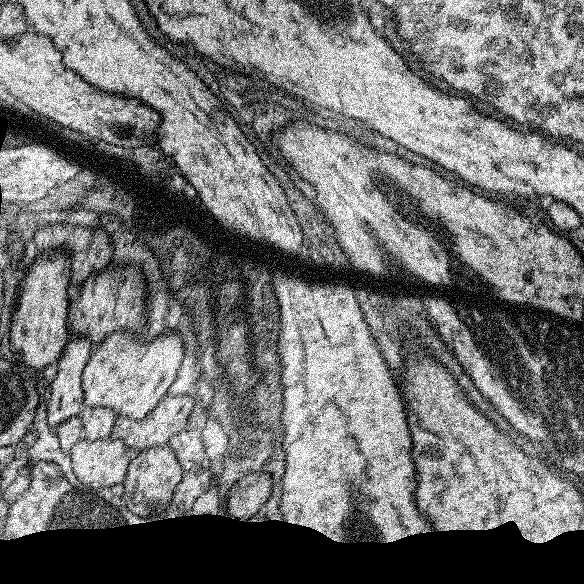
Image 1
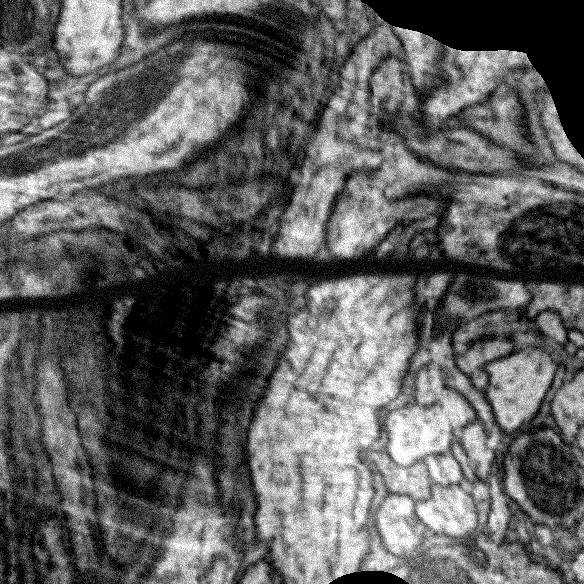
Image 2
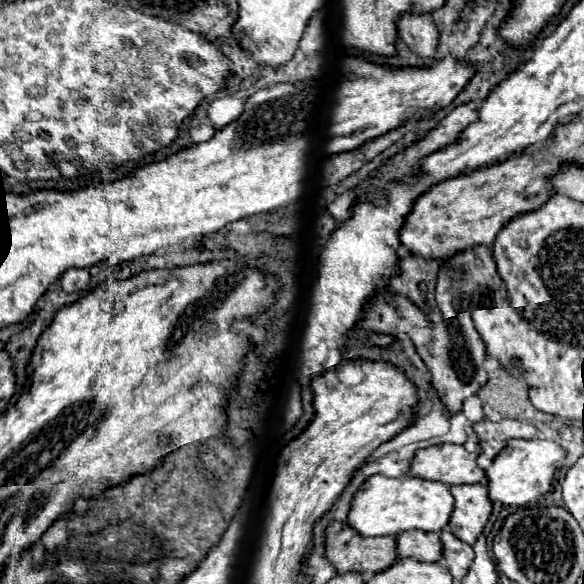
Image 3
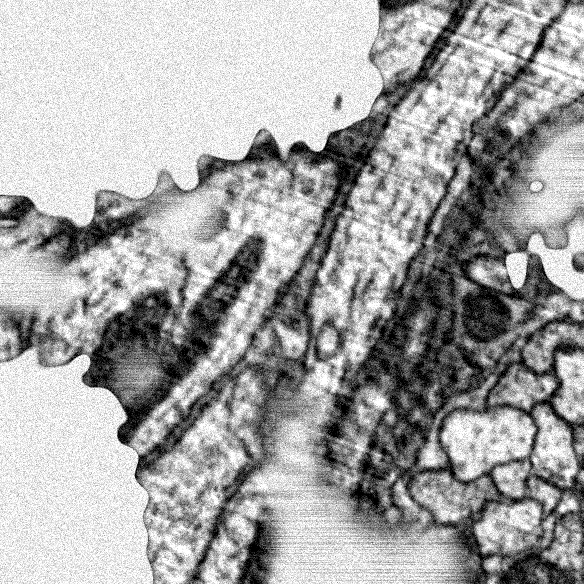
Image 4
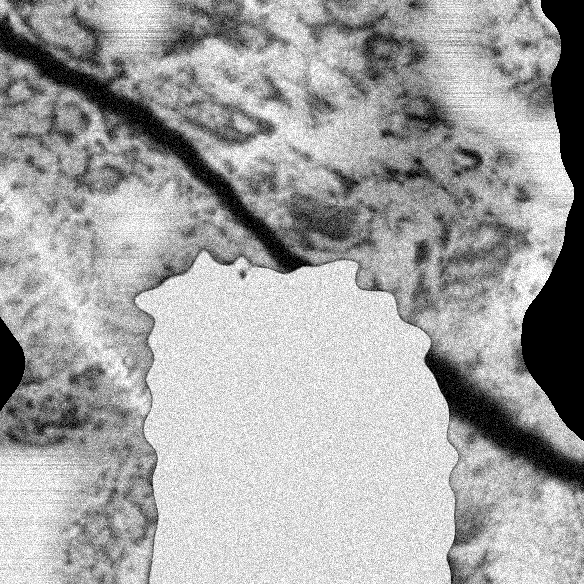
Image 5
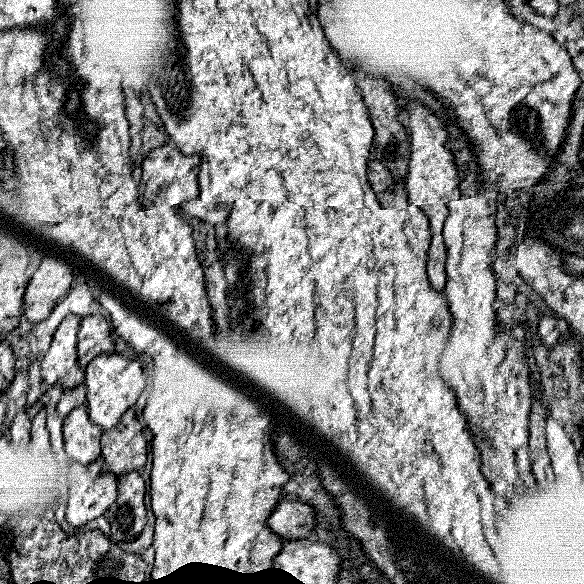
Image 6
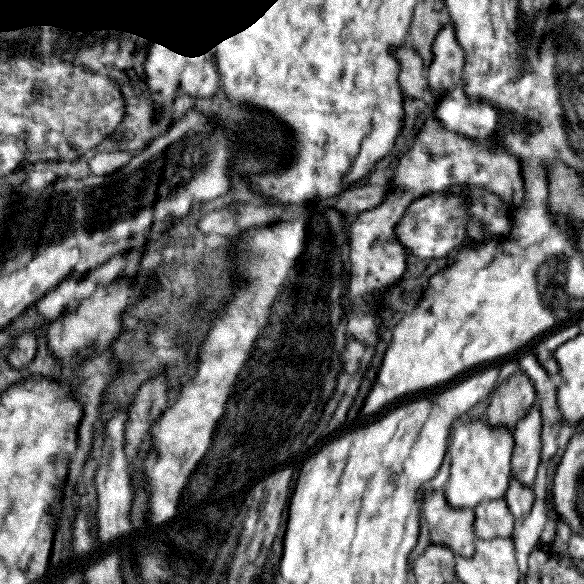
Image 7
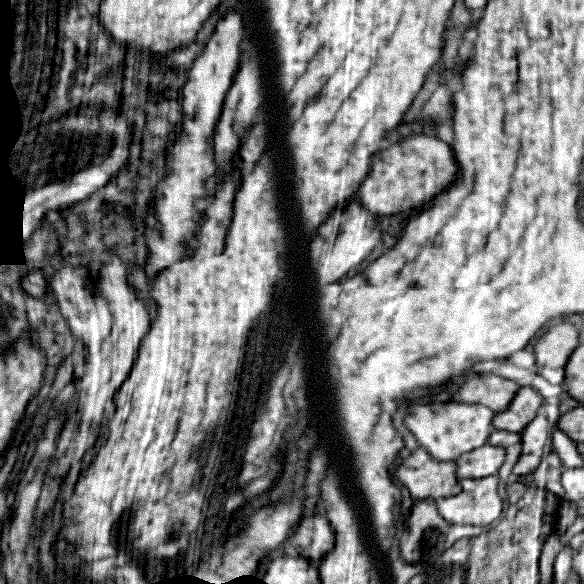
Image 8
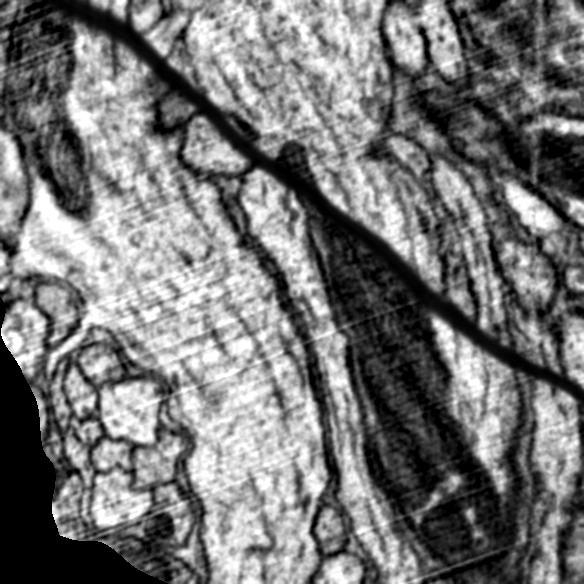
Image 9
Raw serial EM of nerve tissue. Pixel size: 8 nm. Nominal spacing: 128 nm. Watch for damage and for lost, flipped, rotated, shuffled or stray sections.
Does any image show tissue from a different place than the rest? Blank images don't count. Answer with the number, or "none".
5

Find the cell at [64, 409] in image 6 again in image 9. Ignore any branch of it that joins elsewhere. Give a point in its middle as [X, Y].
[91, 431]

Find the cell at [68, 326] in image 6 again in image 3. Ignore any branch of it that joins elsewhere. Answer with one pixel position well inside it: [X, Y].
[473, 505]

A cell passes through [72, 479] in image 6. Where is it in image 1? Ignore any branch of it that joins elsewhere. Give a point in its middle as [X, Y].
[102, 463]

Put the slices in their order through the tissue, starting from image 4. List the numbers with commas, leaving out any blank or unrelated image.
4, 1, 3, 2, 7, 9, 8, 6

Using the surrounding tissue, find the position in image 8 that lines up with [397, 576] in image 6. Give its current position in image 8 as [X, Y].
[204, 562]

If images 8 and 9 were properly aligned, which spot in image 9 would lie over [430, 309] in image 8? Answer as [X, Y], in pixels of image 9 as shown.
[147, 276]

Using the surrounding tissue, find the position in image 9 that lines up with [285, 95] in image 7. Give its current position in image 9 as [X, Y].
[311, 24]

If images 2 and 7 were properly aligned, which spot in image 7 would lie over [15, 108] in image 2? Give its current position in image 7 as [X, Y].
[107, 122]

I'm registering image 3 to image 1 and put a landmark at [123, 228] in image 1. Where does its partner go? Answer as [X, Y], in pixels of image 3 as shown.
[448, 423]

